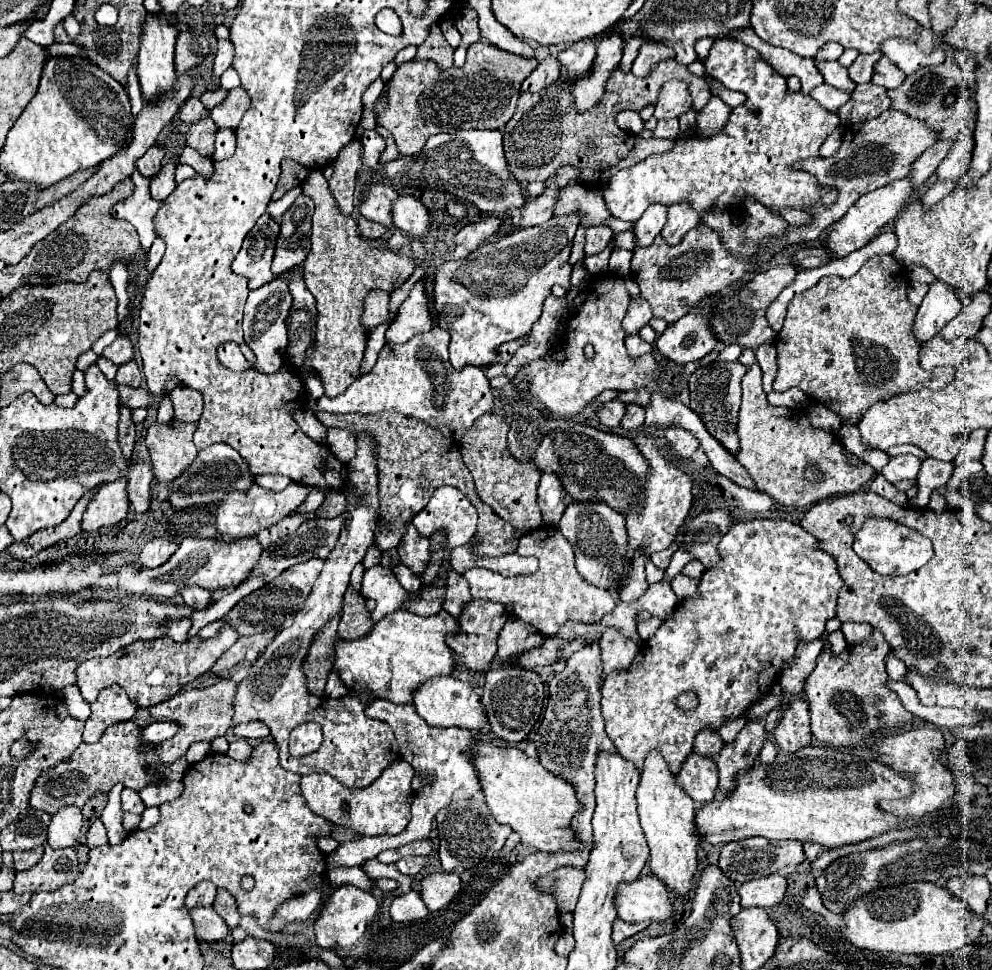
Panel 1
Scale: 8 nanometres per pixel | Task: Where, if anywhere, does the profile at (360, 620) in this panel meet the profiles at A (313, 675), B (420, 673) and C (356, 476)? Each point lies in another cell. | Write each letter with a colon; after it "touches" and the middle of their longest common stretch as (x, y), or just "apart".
A: touches (337, 625)
B: touches (357, 637)
C: touches (343, 600)

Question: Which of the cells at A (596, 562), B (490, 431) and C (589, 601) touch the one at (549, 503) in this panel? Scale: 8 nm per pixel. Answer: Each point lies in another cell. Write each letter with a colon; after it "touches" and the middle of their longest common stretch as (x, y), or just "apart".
A: touches (562, 515)
B: touches (537, 501)
C: touches (550, 528)

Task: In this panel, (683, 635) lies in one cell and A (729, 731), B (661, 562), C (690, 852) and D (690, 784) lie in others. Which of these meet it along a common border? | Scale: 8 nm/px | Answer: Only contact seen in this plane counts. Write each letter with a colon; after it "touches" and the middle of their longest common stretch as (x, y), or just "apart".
A: touches (731, 718)
B: apart
C: touches (662, 757)
D: touches (683, 761)

